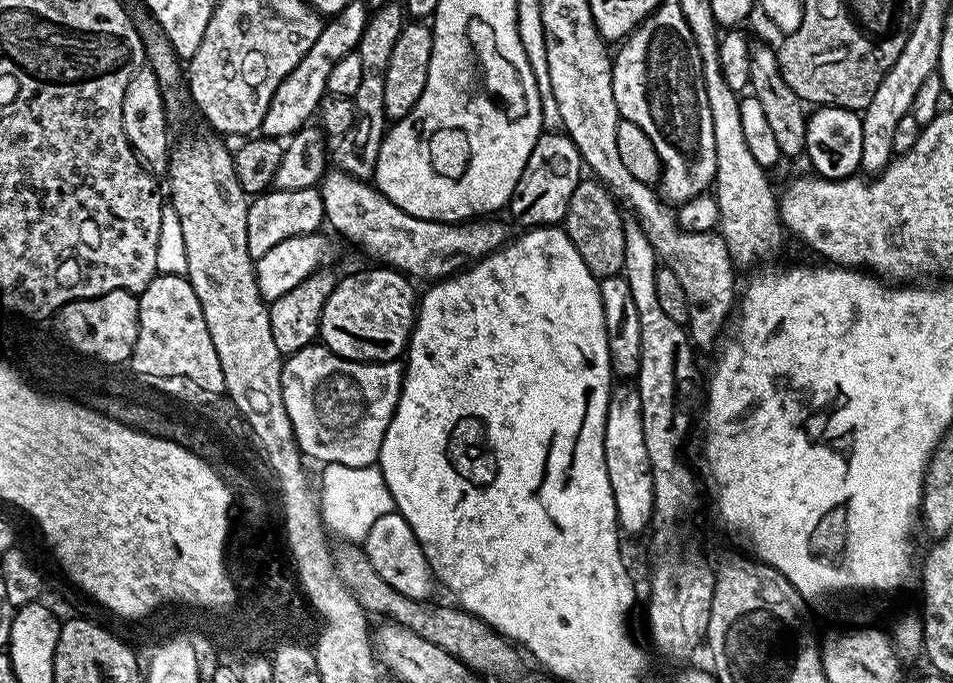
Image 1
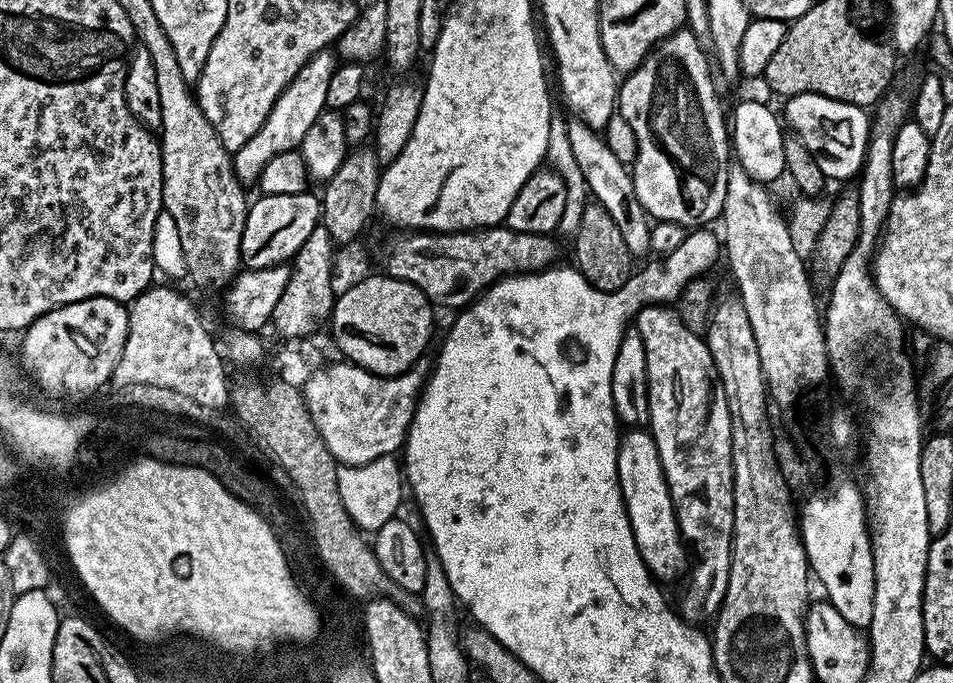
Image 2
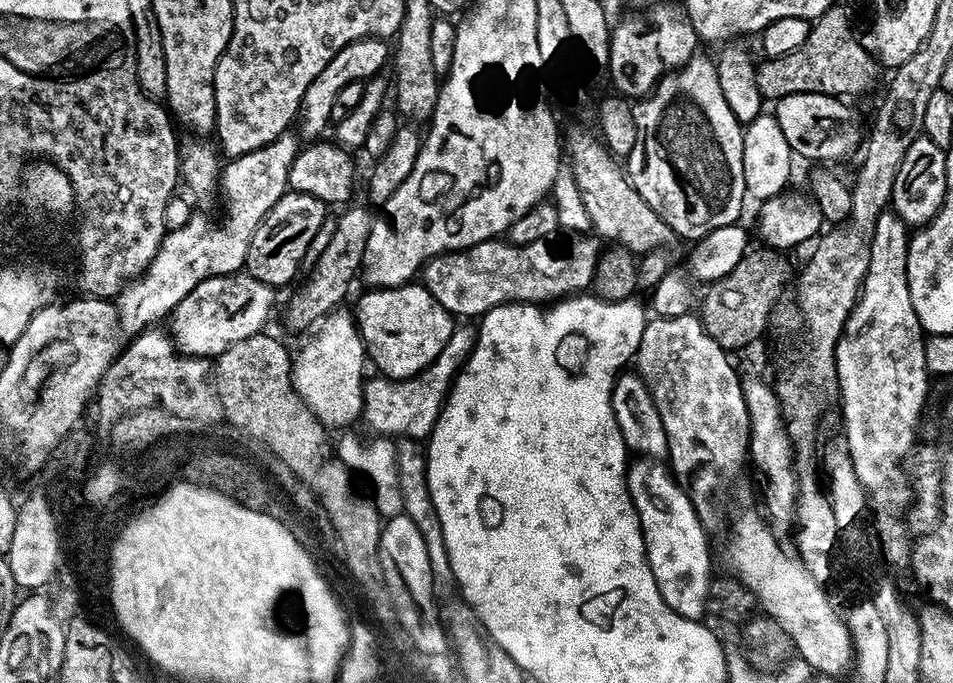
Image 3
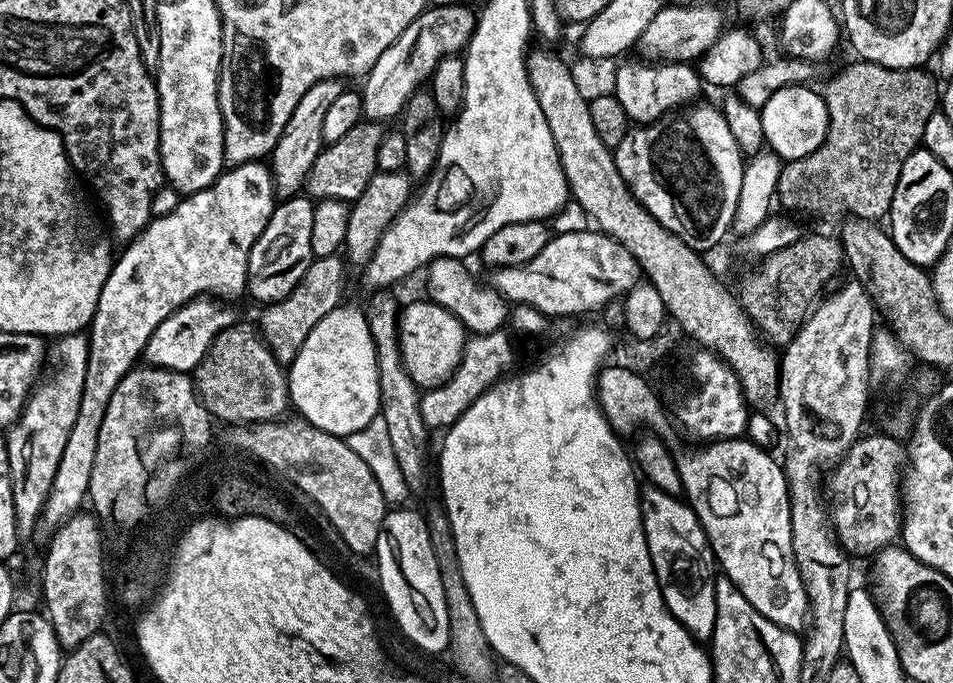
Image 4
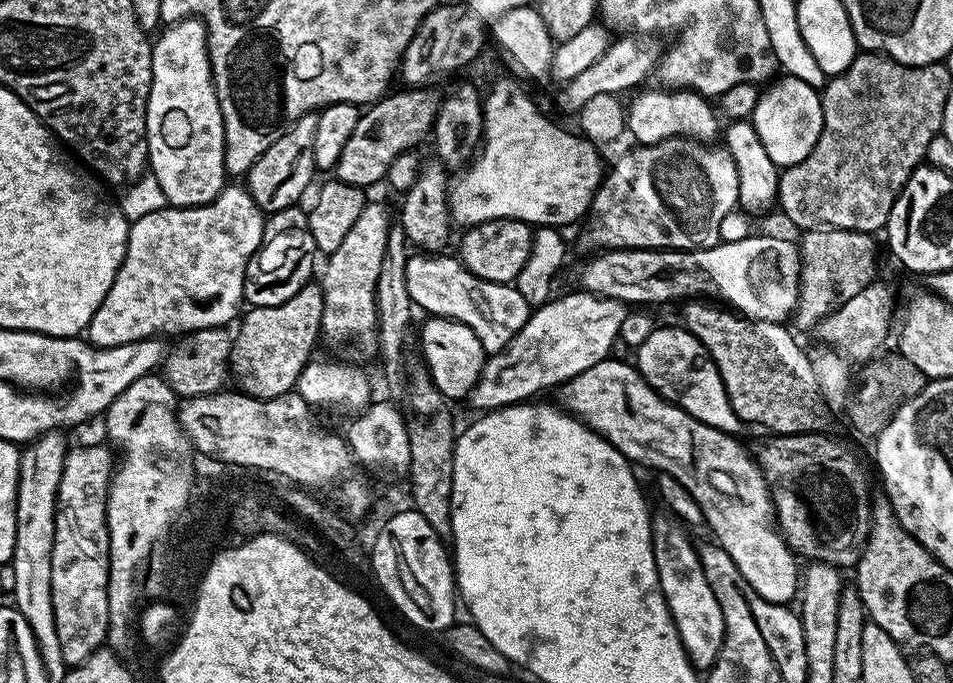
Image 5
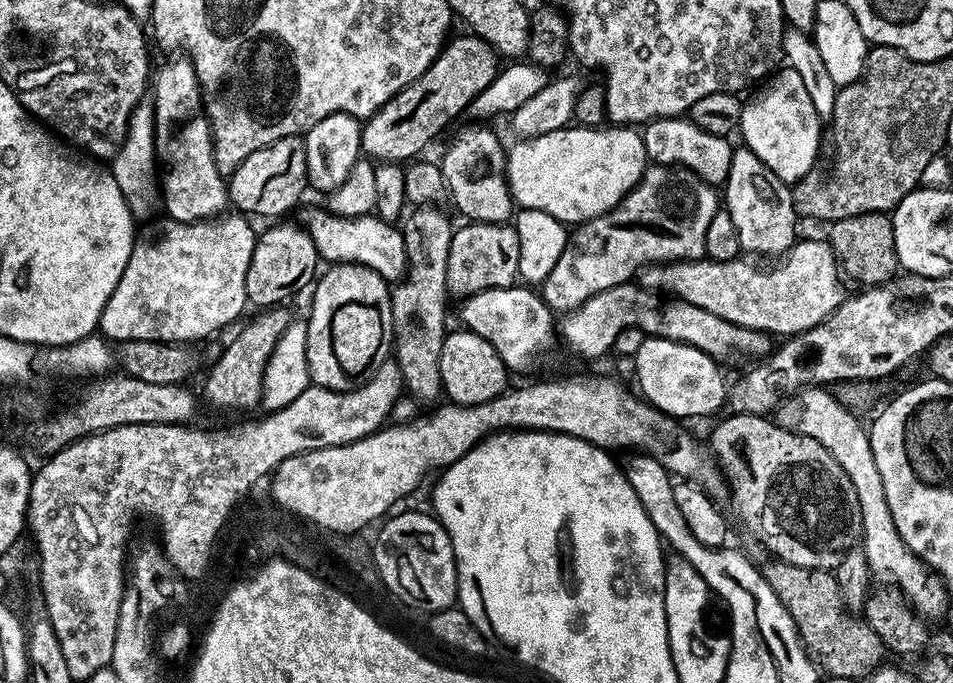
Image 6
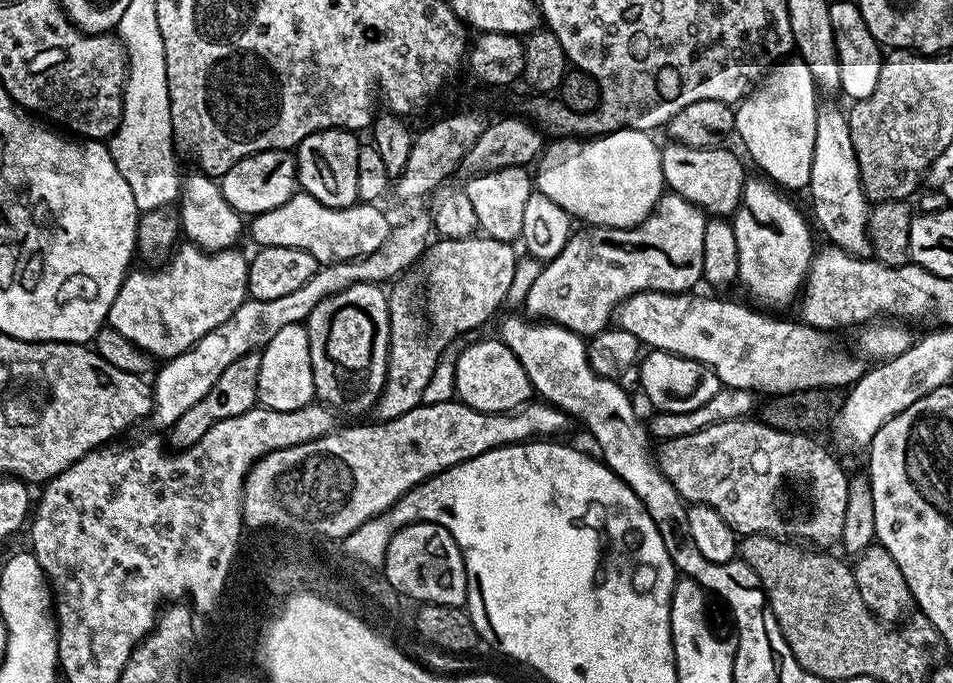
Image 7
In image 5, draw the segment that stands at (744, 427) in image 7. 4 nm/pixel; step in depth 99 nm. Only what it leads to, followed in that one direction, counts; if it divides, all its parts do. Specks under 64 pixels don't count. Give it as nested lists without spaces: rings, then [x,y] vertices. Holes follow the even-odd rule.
[[[819,431],[799,432],[797,436],[773,435],[758,452],[758,463],[772,496],[774,519],[781,536],[797,557],[821,564],[851,569],[860,560],[861,549],[871,526],[873,493],[868,493],[868,472],[864,464],[840,440],[819,436]]]

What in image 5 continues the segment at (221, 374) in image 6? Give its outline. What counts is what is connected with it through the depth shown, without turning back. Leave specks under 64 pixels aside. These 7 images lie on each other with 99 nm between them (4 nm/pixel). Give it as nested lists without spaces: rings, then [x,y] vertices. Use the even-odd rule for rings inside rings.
[[[316,282],[298,290],[298,294],[282,302],[282,306],[249,307],[239,321],[240,333],[235,333],[232,342],[230,372],[240,383],[239,389],[260,400],[278,398],[278,394],[293,391],[300,383],[302,370],[313,359],[316,340],[318,344],[321,339],[323,309],[324,289]]]

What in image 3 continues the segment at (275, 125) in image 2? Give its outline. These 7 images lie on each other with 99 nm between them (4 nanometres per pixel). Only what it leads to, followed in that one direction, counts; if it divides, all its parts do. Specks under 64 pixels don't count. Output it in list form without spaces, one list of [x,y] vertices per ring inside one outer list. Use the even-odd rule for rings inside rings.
[[[286,131],[264,148],[229,159],[223,165],[218,192],[224,195],[225,216],[220,224],[211,224],[206,217],[194,214],[184,226],[165,235],[145,272],[128,281],[115,301],[118,328],[125,337],[138,336],[144,329],[159,325],[160,319],[171,314],[198,282],[239,273],[247,265],[248,247],[264,215],[289,191],[288,174],[298,151],[297,137],[292,135]]]

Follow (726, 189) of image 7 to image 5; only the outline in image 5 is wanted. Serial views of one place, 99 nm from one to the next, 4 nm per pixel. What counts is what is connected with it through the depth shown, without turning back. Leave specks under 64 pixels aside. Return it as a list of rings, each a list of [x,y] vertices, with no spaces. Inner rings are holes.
[[[655,86],[649,92],[640,90],[631,97],[632,105],[627,105],[627,131],[632,134],[637,145],[657,144],[671,136],[686,136],[690,140],[712,142],[721,135],[722,124],[716,121],[718,112],[710,105],[709,97],[691,90],[665,90]]]

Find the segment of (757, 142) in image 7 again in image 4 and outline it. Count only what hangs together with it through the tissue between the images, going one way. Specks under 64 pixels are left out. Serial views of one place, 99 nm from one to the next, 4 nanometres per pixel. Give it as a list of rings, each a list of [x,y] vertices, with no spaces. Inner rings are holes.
[[[795,84],[782,90],[774,90],[764,108],[759,109],[764,143],[780,157],[781,161],[800,159],[814,150],[826,138],[828,129],[828,111],[824,105],[824,97],[812,86]]]

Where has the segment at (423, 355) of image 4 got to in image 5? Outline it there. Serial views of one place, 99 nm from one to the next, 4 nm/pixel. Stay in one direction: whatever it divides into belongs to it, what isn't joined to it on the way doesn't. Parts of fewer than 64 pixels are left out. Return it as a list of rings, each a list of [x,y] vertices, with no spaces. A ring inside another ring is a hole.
[[[443,316],[425,319],[420,328],[420,348],[424,351],[423,363],[438,390],[449,402],[462,401],[469,395],[479,380],[486,353],[482,342],[478,342],[478,334],[457,320],[446,320]]]

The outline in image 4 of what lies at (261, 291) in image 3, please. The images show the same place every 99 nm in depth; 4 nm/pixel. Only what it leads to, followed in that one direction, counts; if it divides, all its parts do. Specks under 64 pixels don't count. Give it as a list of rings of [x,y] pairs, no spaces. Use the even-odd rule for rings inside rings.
[[[197,298],[184,304],[170,314],[150,334],[142,353],[143,359],[154,368],[169,368],[175,372],[191,373],[204,360],[214,338],[222,334],[231,324],[237,323],[238,316],[231,303],[220,298]]]

